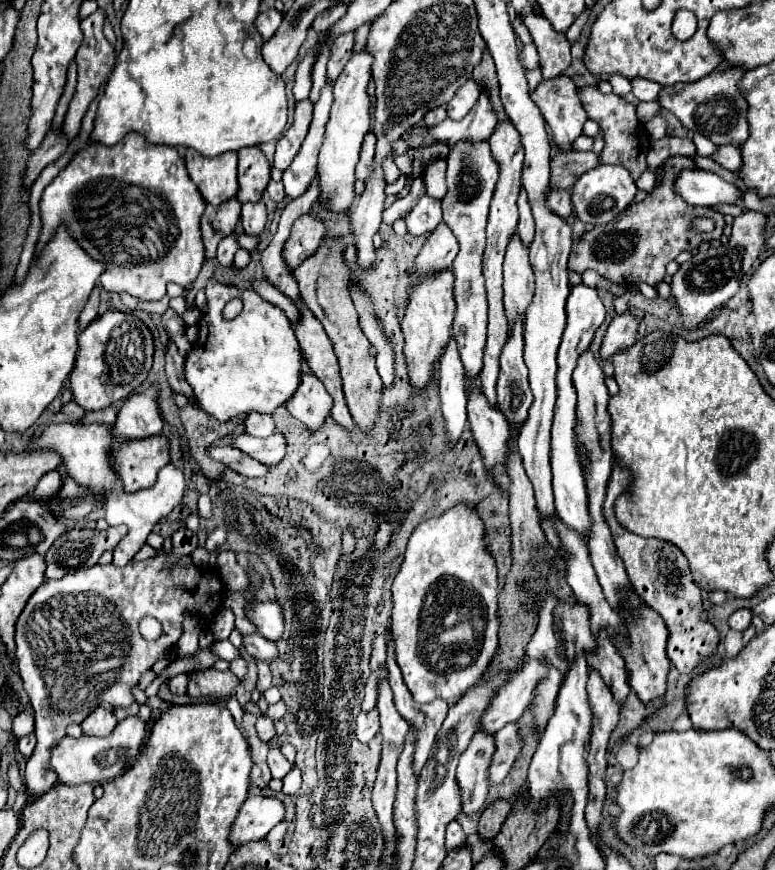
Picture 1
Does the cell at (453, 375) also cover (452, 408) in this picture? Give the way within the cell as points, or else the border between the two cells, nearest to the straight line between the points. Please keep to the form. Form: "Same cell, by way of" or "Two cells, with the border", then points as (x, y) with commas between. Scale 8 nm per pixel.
Same cell, by way of (452, 392)

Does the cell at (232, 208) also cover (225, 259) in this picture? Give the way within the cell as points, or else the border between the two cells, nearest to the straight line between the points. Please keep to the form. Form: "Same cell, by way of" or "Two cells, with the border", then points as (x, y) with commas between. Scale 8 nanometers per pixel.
Two cells, with the border (216, 258), (216, 252), (219, 243), (223, 239), (225, 239), (225, 237), (228, 237), (231, 233), (234, 232)

